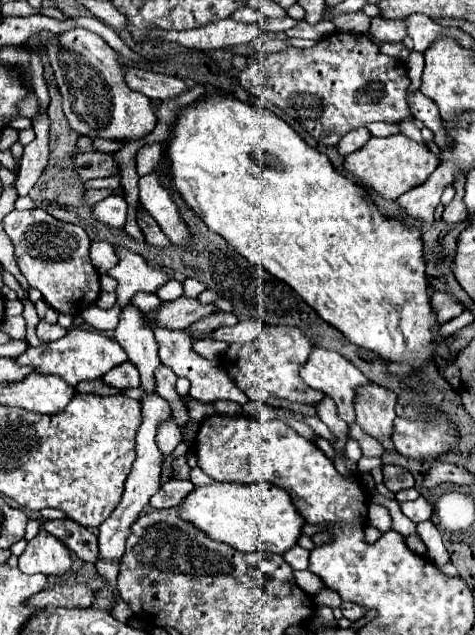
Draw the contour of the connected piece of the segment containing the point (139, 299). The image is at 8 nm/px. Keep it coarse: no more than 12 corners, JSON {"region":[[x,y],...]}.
{"region":[[135,295],[141,311],[157,311],[163,301],[157,295]]}

